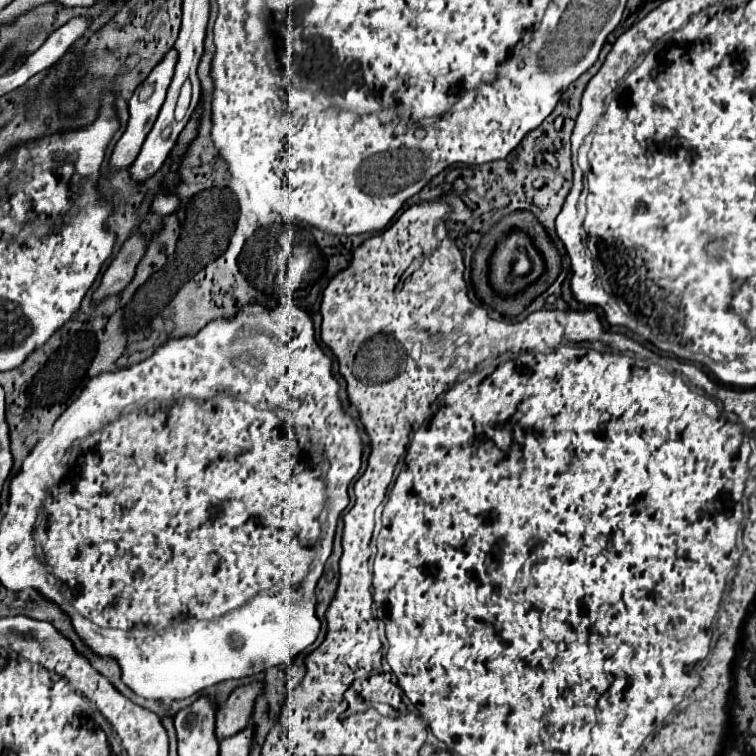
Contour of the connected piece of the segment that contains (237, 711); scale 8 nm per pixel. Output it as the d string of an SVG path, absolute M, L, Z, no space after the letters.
M251 683L249 687L237 687L227 703L215 717L215 737L217 741L231 737L247 727L255 697L261 693L261 683Z

